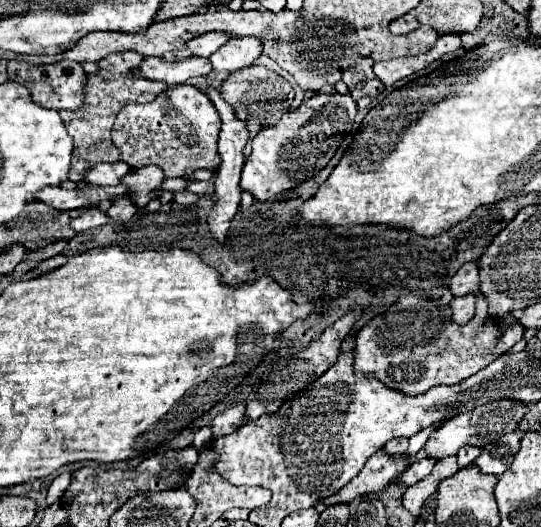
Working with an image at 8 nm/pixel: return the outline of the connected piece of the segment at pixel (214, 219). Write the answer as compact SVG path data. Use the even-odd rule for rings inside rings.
M208 86L206 90L208 98L214 102L220 118L222 118L222 130L220 130L220 138L218 138L218 154L220 154L220 166L216 170L216 176L214 176L214 206L210 216L208 216L208 226L210 226L210 232L212 236L222 244L226 240L226 230L230 228L230 220L234 218L234 214L238 212L238 206L240 206L240 194L242 194L242 188L240 188L240 172L242 172L242 166L244 166L244 146L248 142L248 130L246 130L246 124L242 120L238 120L236 112L234 112L234 106L230 106L216 88Z

